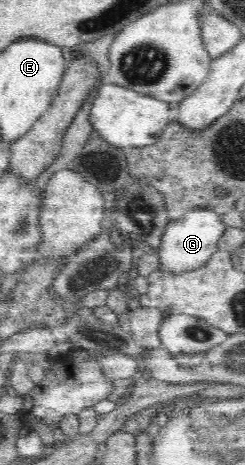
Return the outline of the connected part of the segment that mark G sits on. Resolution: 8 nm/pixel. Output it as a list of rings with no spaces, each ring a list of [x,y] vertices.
[[[196,208],[176,217],[165,227],[161,246],[154,251],[160,258],[160,271],[170,274],[185,274],[205,266],[218,251],[218,242],[225,232],[222,215],[206,208]]]

